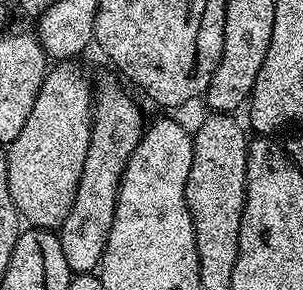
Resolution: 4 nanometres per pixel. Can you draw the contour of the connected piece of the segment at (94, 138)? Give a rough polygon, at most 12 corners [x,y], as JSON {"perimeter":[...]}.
{"perimeter":[[115,88],[94,97],[89,154],[65,222],[65,262],[91,274],[113,230],[143,112]]}

